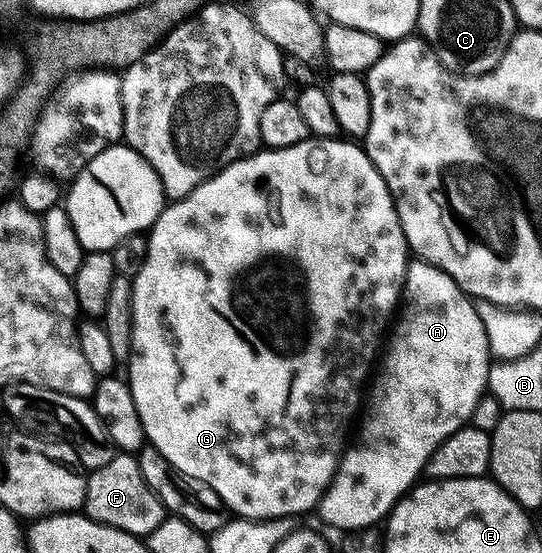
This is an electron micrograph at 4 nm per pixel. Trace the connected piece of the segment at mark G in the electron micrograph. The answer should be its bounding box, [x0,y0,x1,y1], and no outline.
[127,136,411,519]

